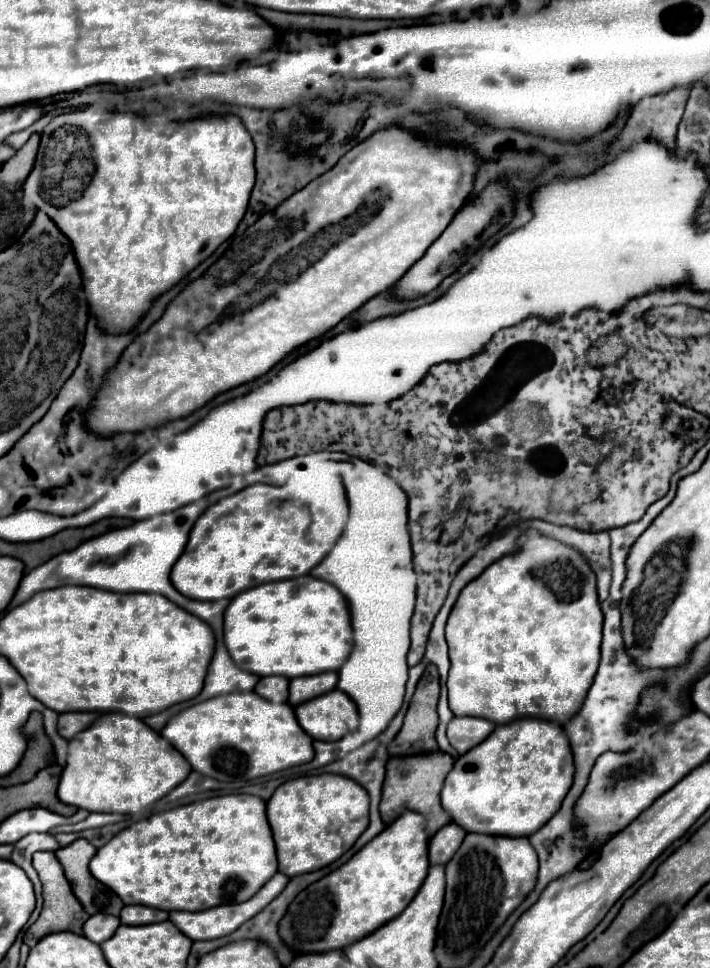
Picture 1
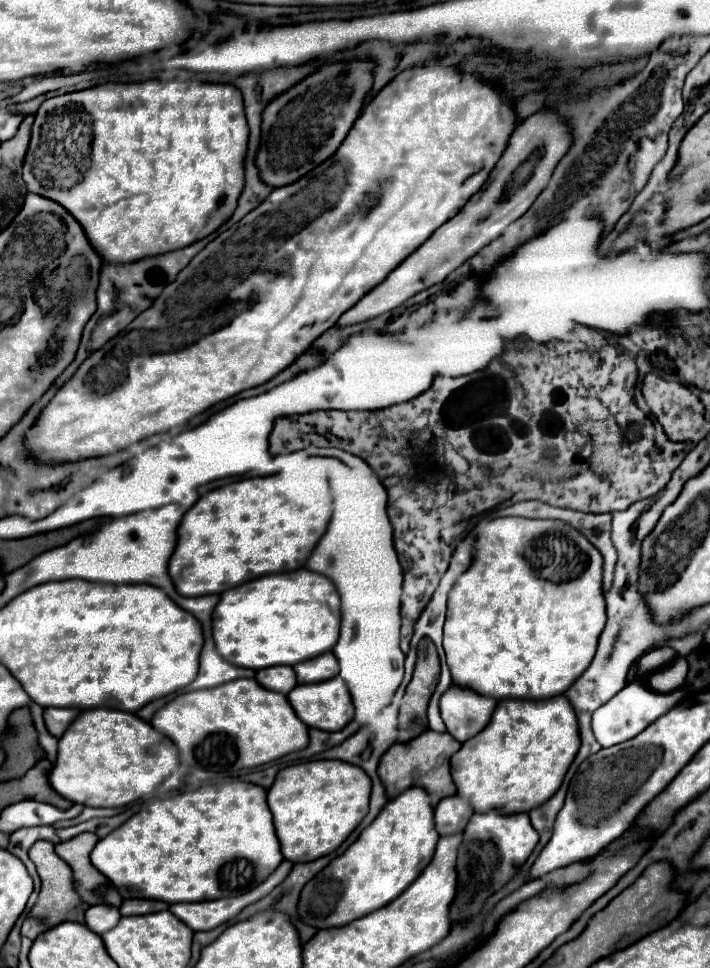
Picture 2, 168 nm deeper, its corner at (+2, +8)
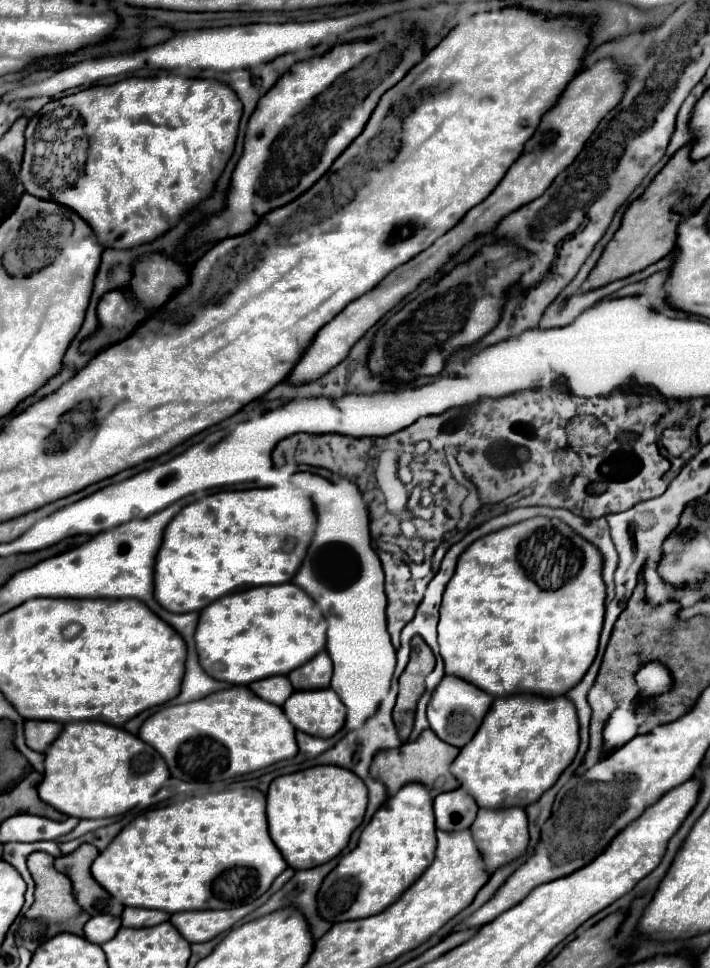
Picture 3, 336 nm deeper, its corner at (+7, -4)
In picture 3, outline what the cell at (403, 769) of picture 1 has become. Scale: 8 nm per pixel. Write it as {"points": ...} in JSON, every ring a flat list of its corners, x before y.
{"points":[[424,730,414,742,406,742,398,748,390,748,390,750,380,750,374,756,374,762,370,766,370,776,374,780,380,780,388,788,390,796,394,796,400,790,400,786,404,786,408,782,422,782,428,786,432,796,438,796,442,792,450,792,460,786,456,776,450,772,450,764,454,762,458,752,460,750,456,746,442,742,432,730]]}

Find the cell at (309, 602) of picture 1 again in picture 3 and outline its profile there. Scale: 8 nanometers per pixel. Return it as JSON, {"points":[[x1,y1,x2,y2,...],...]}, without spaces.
{"points":[[294,584,240,590,208,604,196,626,196,652,200,666,214,680,250,684,264,676,288,674,324,650,324,616,316,602]]}

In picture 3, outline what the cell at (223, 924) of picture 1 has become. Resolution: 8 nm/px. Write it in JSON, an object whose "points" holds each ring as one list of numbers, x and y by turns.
{"points":[[292,868,284,870,284,876,278,876,276,882,270,886,270,890,260,896,258,900,230,908,230,910,200,910,200,912,176,912,172,914,170,922,178,928,178,932,188,940,188,942,208,942,216,938,218,934,230,930,236,922,240,922,246,914,256,910,260,904,264,904,274,892,278,892,290,878,294,876]]}

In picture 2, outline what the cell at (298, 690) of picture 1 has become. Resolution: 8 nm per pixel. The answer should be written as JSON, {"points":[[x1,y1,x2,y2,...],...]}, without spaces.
{"points":[[327,652,323,656,307,660,305,664,295,664,293,670,297,674,297,684,321,682,321,680,329,680,339,674,337,658,333,656,333,652]]}

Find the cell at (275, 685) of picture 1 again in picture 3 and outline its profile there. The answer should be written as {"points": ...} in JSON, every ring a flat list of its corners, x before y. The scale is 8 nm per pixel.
{"points":[[270,676,264,680,258,680,256,684,250,684,252,692,256,692,260,698,282,706,284,700,288,700,288,696,294,692,290,680,286,676]]}

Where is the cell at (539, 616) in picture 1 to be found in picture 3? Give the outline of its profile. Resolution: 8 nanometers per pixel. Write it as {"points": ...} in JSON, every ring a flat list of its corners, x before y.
{"points":[[534,516,486,534,460,554,456,572,442,596,438,644,446,674,456,674,496,696,512,696,516,692,540,696,566,694,582,680,596,658,606,612,604,602,606,584,602,580,600,550,562,520]]}

